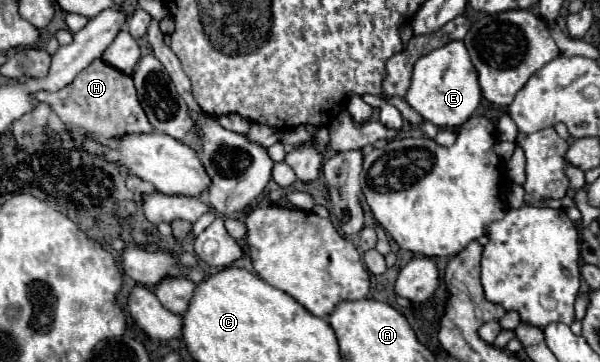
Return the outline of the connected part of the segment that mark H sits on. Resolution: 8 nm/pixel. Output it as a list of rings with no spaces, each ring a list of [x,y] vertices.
[[[99,58],[95,62],[91,62],[89,68],[81,70],[77,74],[77,78],[69,84],[69,90],[65,88],[65,90],[51,92],[51,94],[39,92],[35,98],[39,102],[49,104],[51,110],[57,112],[57,116],[65,124],[69,124],[71,128],[91,132],[99,138],[117,140],[125,134],[149,134],[149,132],[153,132],[153,126],[149,124],[143,108],[139,106],[131,76],[123,74],[121,70],[115,70],[109,64],[105,66],[105,62],[99,60]]]

